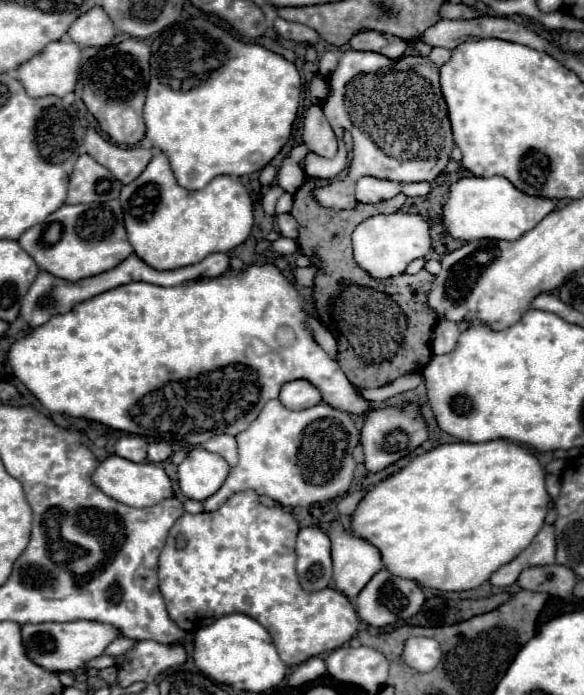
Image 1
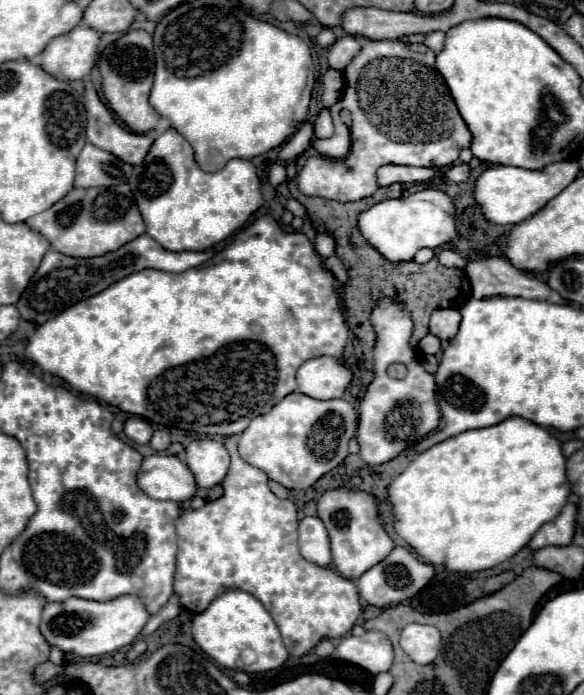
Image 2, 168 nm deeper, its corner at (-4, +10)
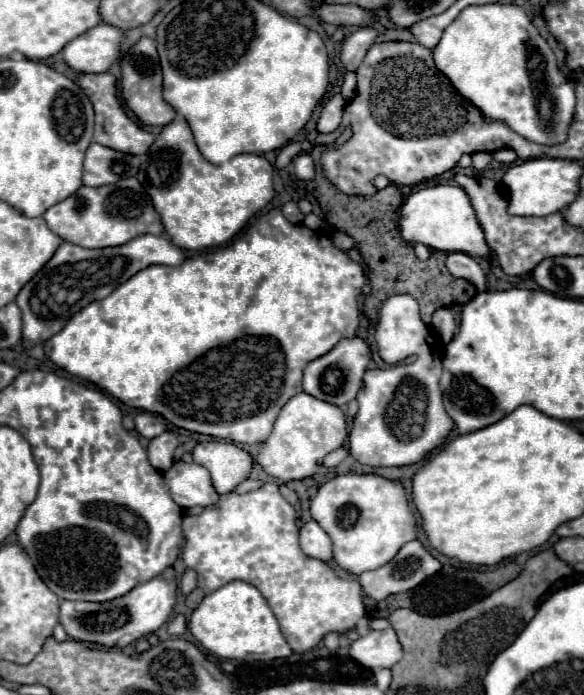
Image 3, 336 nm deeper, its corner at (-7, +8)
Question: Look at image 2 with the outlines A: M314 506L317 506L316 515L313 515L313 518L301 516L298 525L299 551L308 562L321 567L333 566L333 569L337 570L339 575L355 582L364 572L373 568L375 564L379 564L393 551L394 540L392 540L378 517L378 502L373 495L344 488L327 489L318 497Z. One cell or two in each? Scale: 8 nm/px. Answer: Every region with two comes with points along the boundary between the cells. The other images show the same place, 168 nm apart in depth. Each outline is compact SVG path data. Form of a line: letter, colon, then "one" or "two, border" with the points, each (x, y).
A: two, border (315, 515), (321, 520), (327, 531), (332, 565)

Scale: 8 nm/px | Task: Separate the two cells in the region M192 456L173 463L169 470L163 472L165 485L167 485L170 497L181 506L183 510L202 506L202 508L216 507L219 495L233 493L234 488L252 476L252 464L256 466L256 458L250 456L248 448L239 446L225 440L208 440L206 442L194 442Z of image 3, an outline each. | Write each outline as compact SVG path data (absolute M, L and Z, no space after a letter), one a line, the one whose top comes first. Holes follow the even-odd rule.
M225 440L194 442L190 460L204 466L210 472L214 489L218 495L233 493L234 488L252 476L252 464L256 458L250 456L248 448Z
M193 460L185 461L174 462L169 470L163 472L172 500L183 510L193 506L216 507L219 495L214 489L210 472Z

